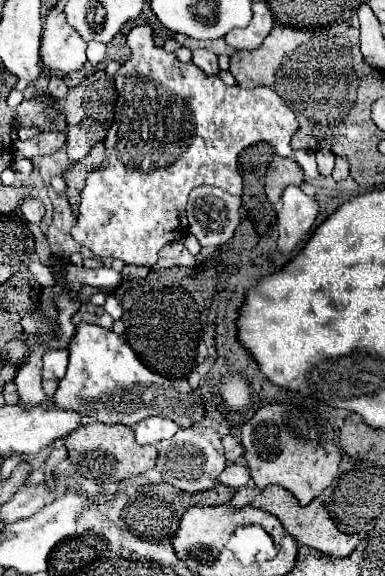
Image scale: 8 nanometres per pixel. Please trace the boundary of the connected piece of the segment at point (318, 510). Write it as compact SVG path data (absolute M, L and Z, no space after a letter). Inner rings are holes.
M245 486L239 488L235 492L235 496L231 498L231 508L243 508L243 506L253 506L253 508L261 508L265 512L275 514L283 528L303 546L313 546L315 550L323 550L325 554L333 554L339 558L349 556L357 544L359 544L359 536L343 536L343 532L339 532L335 520L331 520L331 514L327 512L321 496L311 500L311 504L307 506L299 506L299 502L295 500L295 496L289 496L289 490L281 488L281 486L267 486L267 488L257 488L257 486Z

